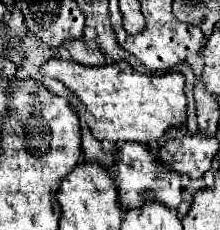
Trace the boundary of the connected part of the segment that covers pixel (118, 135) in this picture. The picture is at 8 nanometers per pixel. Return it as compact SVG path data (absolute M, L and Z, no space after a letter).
M50 60L40 70L44 76L54 76L64 82L94 116L92 134L96 140L112 142L156 142L170 130L186 122L184 76L180 72L140 74L126 60L104 66L82 66L72 60Z

